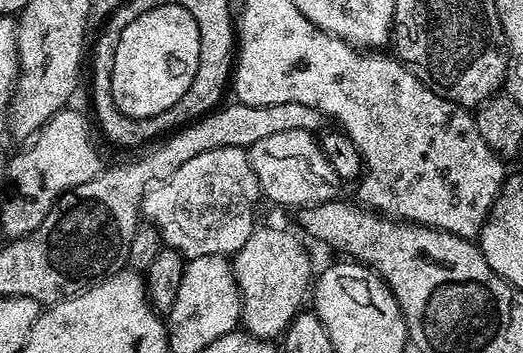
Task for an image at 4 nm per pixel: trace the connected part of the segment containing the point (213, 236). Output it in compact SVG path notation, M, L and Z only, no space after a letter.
M217 147L208 149L208 153L200 153L200 157L192 157L192 161L184 161L184 165L180 165L172 177L151 187L142 198L141 218L157 229L165 246L180 252L187 260L209 255L230 257L254 232L254 210L258 207L258 199L259 185L247 152L240 147Z

